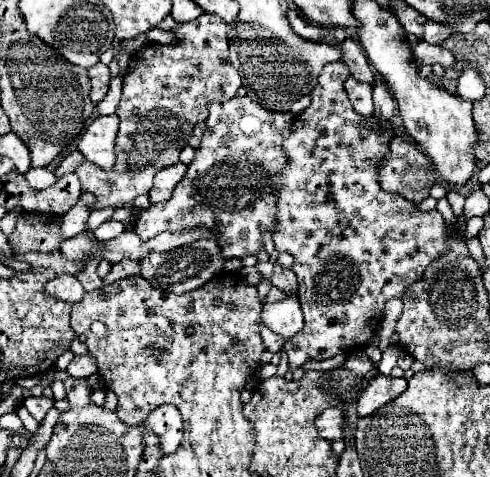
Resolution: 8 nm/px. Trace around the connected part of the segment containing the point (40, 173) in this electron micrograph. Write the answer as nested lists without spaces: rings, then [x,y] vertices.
[[[31,169],[31,171],[25,175],[25,179],[27,179],[27,183],[29,183],[31,189],[35,189],[35,191],[41,189],[41,191],[43,191],[43,189],[51,187],[57,177],[55,177],[55,173],[49,171],[49,169]]]

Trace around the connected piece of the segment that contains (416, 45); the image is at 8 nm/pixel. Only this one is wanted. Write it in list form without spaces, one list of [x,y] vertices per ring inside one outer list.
[[[411,37],[411,53],[415,63],[419,65],[443,65],[443,67],[453,67],[455,65],[455,57],[451,55],[451,51],[443,51],[439,45],[431,45],[427,41],[419,41],[415,37]]]

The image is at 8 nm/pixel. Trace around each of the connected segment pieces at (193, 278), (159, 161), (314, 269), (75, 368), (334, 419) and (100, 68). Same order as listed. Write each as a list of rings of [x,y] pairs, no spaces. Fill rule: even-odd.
[[[201,239],[193,245],[183,245],[183,247],[177,247],[173,251],[149,253],[141,261],[139,275],[143,275],[143,279],[147,279],[155,289],[173,291],[175,295],[183,295],[183,293],[189,293],[189,291],[203,287],[203,283],[211,281],[221,271],[223,271],[223,257],[221,257],[219,245],[211,239]]]
[[[205,13],[199,19],[189,23],[179,23],[173,29],[179,37],[177,45],[159,45],[147,43],[143,45],[131,59],[127,73],[123,77],[123,95],[117,107],[119,117],[119,135],[117,135],[117,163],[111,171],[103,171],[97,165],[85,161],[77,167],[77,175],[81,179],[81,187],[91,191],[97,197],[95,209],[105,207],[131,207],[137,195],[149,193],[153,187],[153,177],[157,171],[175,165],[179,161],[181,149],[187,145],[187,139],[193,127],[207,119],[209,103],[225,103],[233,99],[241,87],[241,77],[237,69],[231,65],[229,59],[229,37],[227,37],[227,23],[219,19],[219,15]]]
[[[341,61],[323,67],[317,85],[311,91],[311,105],[295,117],[295,131],[283,141],[289,163],[281,173],[273,243],[279,253],[293,255],[291,271],[299,281],[299,303],[305,315],[305,327],[285,345],[291,371],[309,359],[329,359],[337,353],[353,355],[361,351],[377,331],[385,301],[403,297],[405,289],[423,277],[427,265],[449,247],[445,219],[439,211],[423,213],[415,203],[401,195],[387,195],[387,191],[379,187],[375,163],[387,155],[393,127],[391,121],[379,119],[375,113],[371,117],[355,113],[343,89],[349,75],[347,65]]]
[[[75,355],[73,361],[69,363],[67,367],[67,373],[71,377],[77,377],[77,379],[83,379],[83,377],[89,377],[93,373],[97,373],[97,367],[95,367],[95,357],[93,355]]]
[[[329,407],[315,419],[315,427],[323,439],[335,441],[343,437],[343,413],[339,407]]]
[[[97,63],[95,67],[89,69],[89,79],[91,79],[91,101],[99,103],[109,89],[109,81],[111,81],[109,67],[103,63]]]

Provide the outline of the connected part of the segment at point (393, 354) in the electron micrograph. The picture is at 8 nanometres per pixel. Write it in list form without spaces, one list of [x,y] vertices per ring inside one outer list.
[[[389,345],[389,349],[383,353],[383,357],[381,357],[379,365],[377,365],[377,371],[379,373],[391,373],[391,369],[395,367],[401,353],[403,353],[403,349],[399,345]]]

